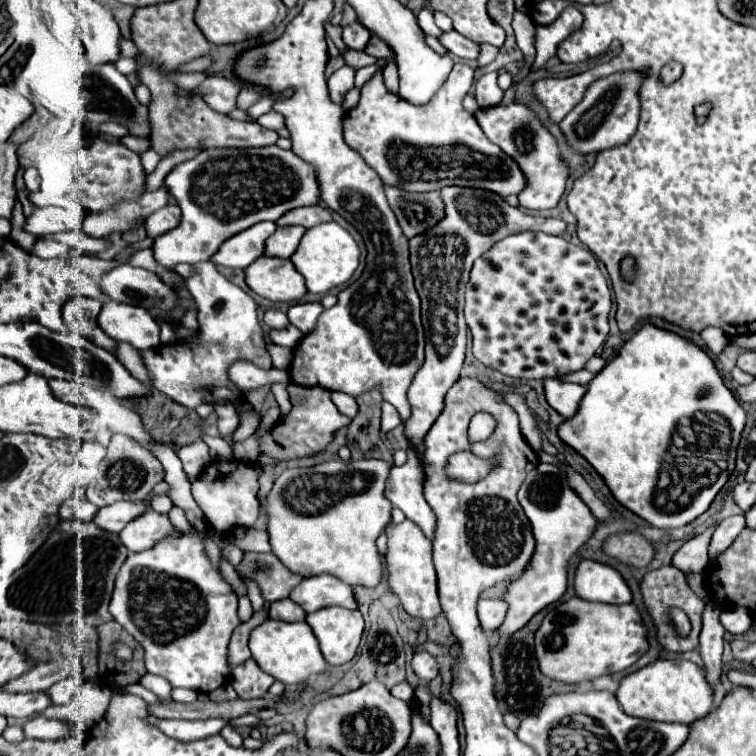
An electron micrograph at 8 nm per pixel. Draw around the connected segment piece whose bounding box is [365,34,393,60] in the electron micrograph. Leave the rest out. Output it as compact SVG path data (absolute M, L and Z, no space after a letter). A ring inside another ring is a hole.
M375 34L371 36L365 52L371 54L371 56L375 56L375 58L385 58L385 60L393 58L393 50L389 48L389 44L385 44L385 42L383 42L379 36L375 36Z

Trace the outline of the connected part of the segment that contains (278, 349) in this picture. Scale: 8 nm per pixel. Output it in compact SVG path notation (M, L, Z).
M263 328L265 330L265 344L267 344L267 352L269 352L269 356L271 356L271 360L273 360L273 366L275 368L289 368L289 362L291 362L291 354L293 354L293 350L291 348L283 348L283 346L275 346L273 342L269 342L267 340L267 328Z

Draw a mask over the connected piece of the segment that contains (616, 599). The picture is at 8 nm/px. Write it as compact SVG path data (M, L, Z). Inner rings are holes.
M583 560L577 566L575 592L585 600L607 604L625 604L633 598L623 576L597 560Z

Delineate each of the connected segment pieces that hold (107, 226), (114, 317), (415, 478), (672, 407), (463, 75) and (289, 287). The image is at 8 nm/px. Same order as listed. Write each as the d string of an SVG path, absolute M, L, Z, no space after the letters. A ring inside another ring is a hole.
M159 188L155 192L145 192L143 198L133 200L133 202L119 202L113 206L113 210L103 210L103 212L89 212L85 222L83 222L83 232L93 236L93 238L107 238L111 234L125 234L135 228L135 224L143 224L153 212L163 208L169 200L169 192L165 188Z
M109 300L103 304L97 322L103 332L117 342L127 342L139 350L159 346L159 324L147 310L141 310L141 306L125 306Z
M409 448L407 464L399 468L391 468L385 486L385 496L395 508L399 508L409 520L413 520L427 538L433 540L435 514L427 504L427 500L423 498L423 484L421 484L423 478L425 474L421 468L421 460Z
M645 324L645 326L619 350L617 358L611 360L611 362L589 382L587 392L585 392L585 396L583 396L583 400L581 400L581 406L579 406L577 414L575 414L573 418L567 418L567 420L559 426L557 436L559 436L567 446L571 446L575 452L579 452L579 454L601 474L601 478L605 480L605 484L609 486L611 494L615 496L615 500L617 500L619 504L623 504L627 510L631 510L633 514L637 514L639 518L643 518L645 522L649 522L649 524L655 526L655 528L679 528L679 526L689 524L689 522L695 520L697 516L701 516L701 514L709 508L709 504L713 502L713 498L717 496L717 492L723 488L723 484L727 482L727 478L729 478L729 474L731 474L731 470L733 470L733 464L735 464L735 448L737 448L737 444L739 444L739 436L741 436L743 426L745 426L745 410L743 410L741 404L737 402L735 394L723 384L723 380L721 380L721 376L719 376L719 372L717 372L713 360L711 360L701 348L697 348L693 342L689 342L689 340L685 340L685 338L681 338L681 336L677 336L677 334L665 332L665 330L661 330L661 328L655 328L655 326L651 326L651 324ZM695 412L707 412L707 414L709 414L709 412L715 412L715 414L721 414L721 416L729 422L733 442L731 442L731 446L727 448L727 458L723 460L723 464L721 464L721 460L719 460L719 464L717 464L717 460L715 460L715 462L713 462L713 460L705 460L703 452L697 450L697 448L693 448L693 452L683 452L683 454L687 454L689 458L679 458L679 456L677 456L677 450L673 450L673 446L671 446L671 444L673 444L673 432L675 432L679 420L681 420L681 418L691 418ZM669 486L675 486L673 492L677 492L677 494L669 494Z
M457 62L447 82L433 96L433 100L427 102L425 106L415 106L399 96L393 96L385 88L383 68L379 68L375 76L369 82L365 82L365 86L361 88L359 104L345 114L343 136L347 146L359 152L363 160L379 174L379 178L385 184L397 186L407 192L431 192L431 190L441 190L445 186L467 186L467 188L481 188L481 190L495 192L501 198L507 198L511 194L519 196L519 192L525 188L525 176L521 174L521 168L517 170L517 162L513 162L513 158L509 158L505 152L501 154L501 148L487 140L475 116L467 112L461 104L463 96L473 86L473 72L475 70L471 66Z
M261 256L245 270L245 274L247 286L271 302L295 302L307 292L305 280L291 260Z

